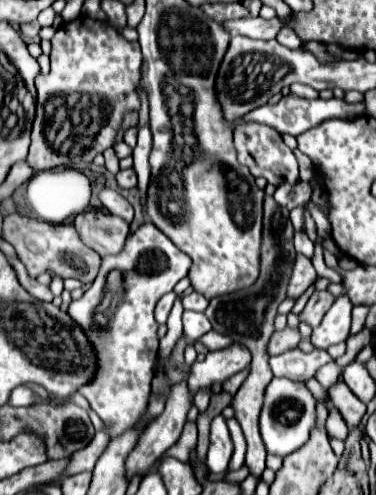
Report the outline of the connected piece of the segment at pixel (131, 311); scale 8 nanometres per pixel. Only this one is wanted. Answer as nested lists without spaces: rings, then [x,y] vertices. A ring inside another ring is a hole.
[[[144,221],[136,231],[132,231],[128,235],[126,245],[120,251],[120,255],[108,255],[102,259],[102,267],[100,267],[96,281],[84,291],[84,295],[80,299],[72,301],[68,307],[68,315],[82,327],[88,341],[92,343],[96,363],[98,363],[94,379],[90,383],[78,387],[78,393],[88,399],[90,407],[108,425],[110,439],[122,435],[132,425],[136,425],[136,421],[140,421],[144,411],[148,409],[150,383],[154,377],[154,363],[158,359],[158,335],[156,335],[158,323],[154,319],[154,307],[162,295],[170,293],[174,289],[174,285],[188,275],[188,269],[190,269],[190,259],[160,229],[156,229],[150,221]],[[112,269],[118,269],[122,273],[122,279],[124,279],[122,299],[108,299],[104,293],[106,277]]]

